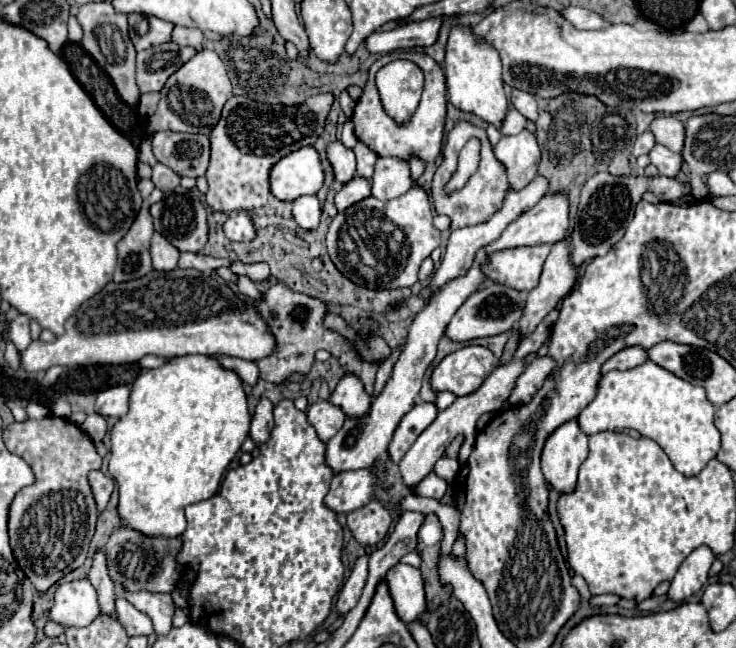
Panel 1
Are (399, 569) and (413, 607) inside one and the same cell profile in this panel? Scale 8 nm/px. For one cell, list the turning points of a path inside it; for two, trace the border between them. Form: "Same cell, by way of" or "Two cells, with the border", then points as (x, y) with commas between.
Same cell, by way of (403, 599)

